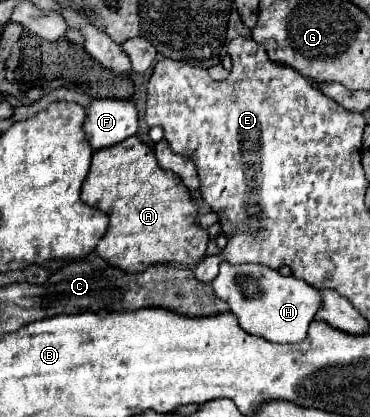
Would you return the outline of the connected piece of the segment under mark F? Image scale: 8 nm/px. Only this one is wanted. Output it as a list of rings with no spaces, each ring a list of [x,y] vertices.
[[[92,100],[86,108],[84,134],[92,150],[114,146],[138,130],[138,110],[130,100]]]

